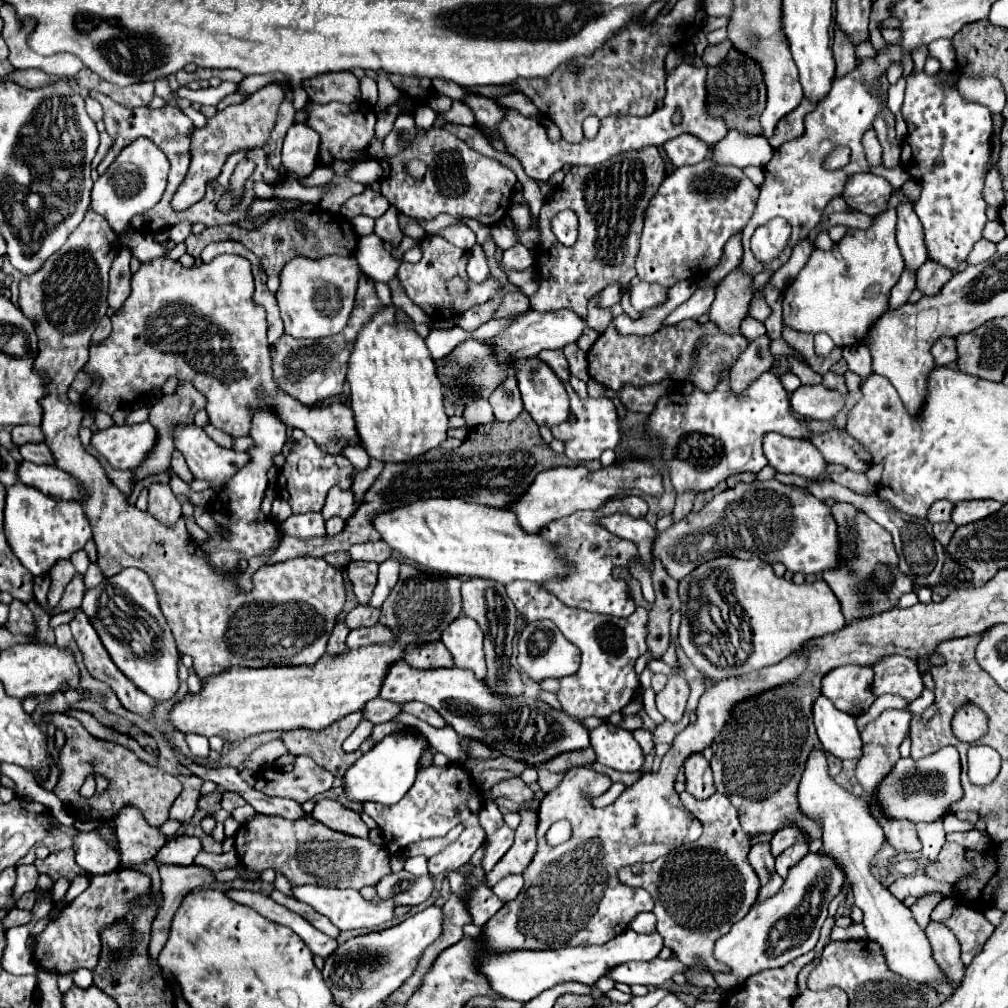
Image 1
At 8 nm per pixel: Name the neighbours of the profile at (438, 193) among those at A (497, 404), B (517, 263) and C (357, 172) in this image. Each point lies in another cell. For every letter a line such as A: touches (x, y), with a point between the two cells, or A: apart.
A: apart
B: apart
C: touches (381, 168)

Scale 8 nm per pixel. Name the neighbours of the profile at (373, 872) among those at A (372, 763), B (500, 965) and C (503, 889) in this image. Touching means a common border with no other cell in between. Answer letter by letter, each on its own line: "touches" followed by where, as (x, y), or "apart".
A: apart
B: apart
C: apart

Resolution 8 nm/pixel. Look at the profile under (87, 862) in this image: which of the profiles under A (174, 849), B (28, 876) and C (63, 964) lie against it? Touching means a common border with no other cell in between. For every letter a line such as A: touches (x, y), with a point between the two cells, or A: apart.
A: apart
B: apart
C: touches (105, 873)

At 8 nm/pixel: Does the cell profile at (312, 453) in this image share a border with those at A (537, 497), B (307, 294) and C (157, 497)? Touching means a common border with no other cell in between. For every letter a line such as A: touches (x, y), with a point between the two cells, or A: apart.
A: apart
B: apart
C: apart

